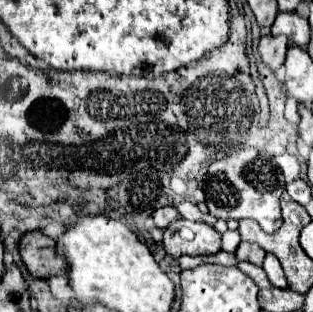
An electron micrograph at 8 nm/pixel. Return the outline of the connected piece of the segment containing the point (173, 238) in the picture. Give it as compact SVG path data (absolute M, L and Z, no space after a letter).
M174 220L164 230L162 248L172 258L180 258L184 254L188 256L214 254L220 250L220 234L204 222Z

